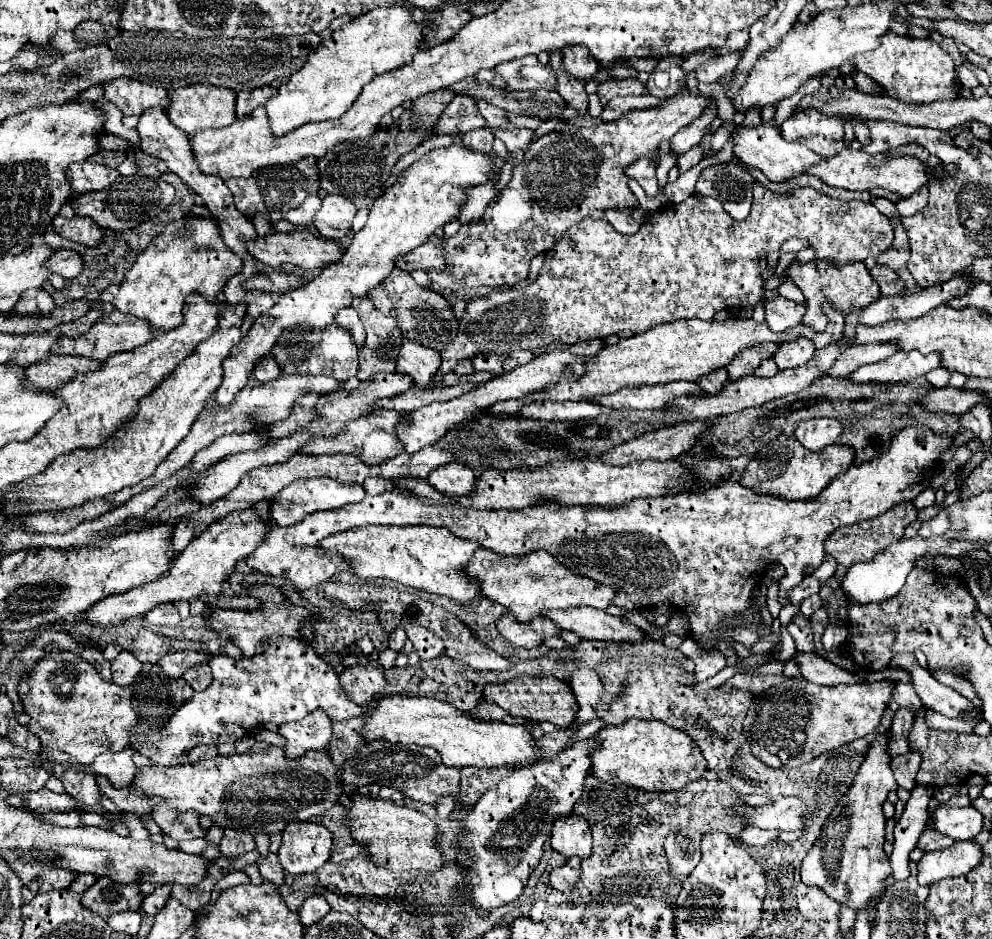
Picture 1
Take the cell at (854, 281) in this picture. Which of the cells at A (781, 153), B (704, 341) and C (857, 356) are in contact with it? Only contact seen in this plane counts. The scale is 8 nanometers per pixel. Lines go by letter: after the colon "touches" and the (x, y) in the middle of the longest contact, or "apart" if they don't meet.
A: apart
B: touches (824, 315)
C: apart

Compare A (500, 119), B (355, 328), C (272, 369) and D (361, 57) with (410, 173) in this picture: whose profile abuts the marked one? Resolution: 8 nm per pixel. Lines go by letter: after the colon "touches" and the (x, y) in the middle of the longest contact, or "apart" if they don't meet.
A: apart
B: touches (340, 310)
C: touches (256, 362)
D: apart

